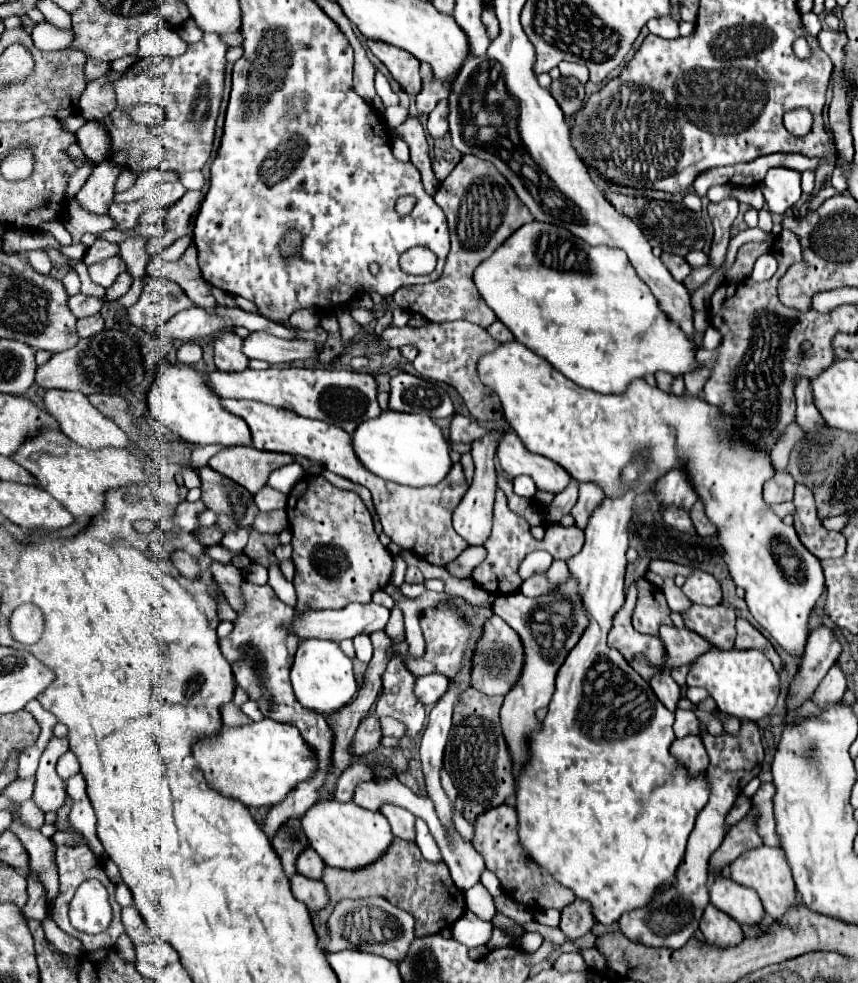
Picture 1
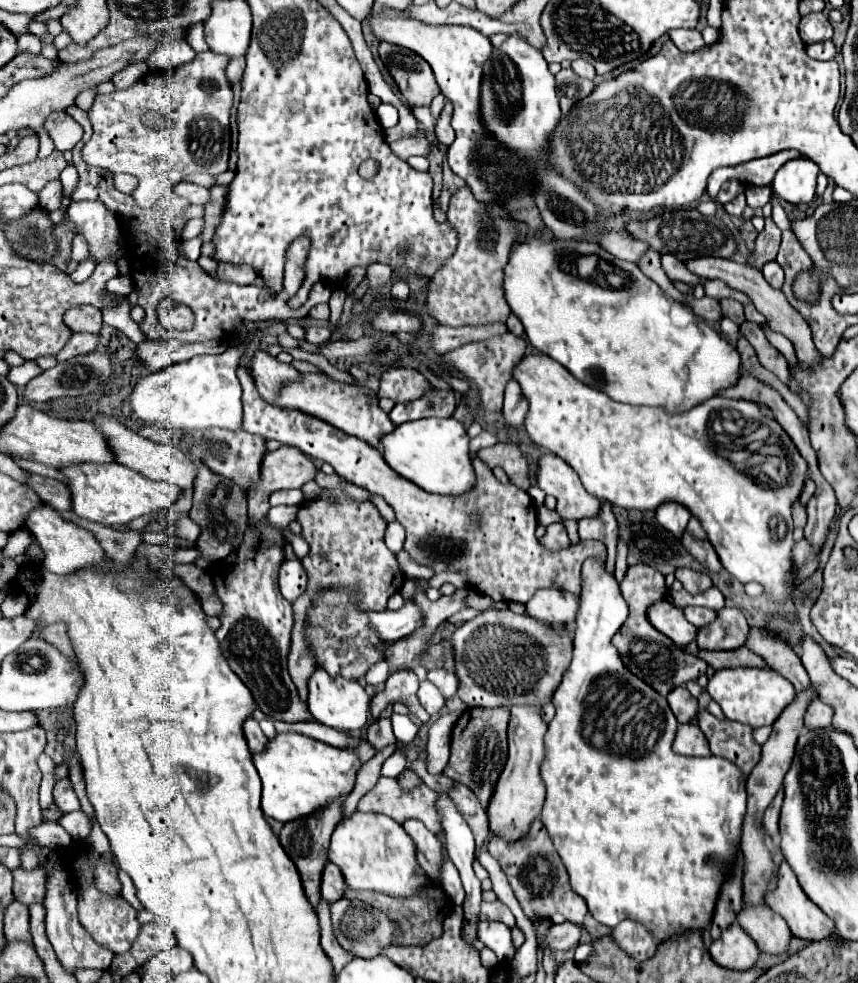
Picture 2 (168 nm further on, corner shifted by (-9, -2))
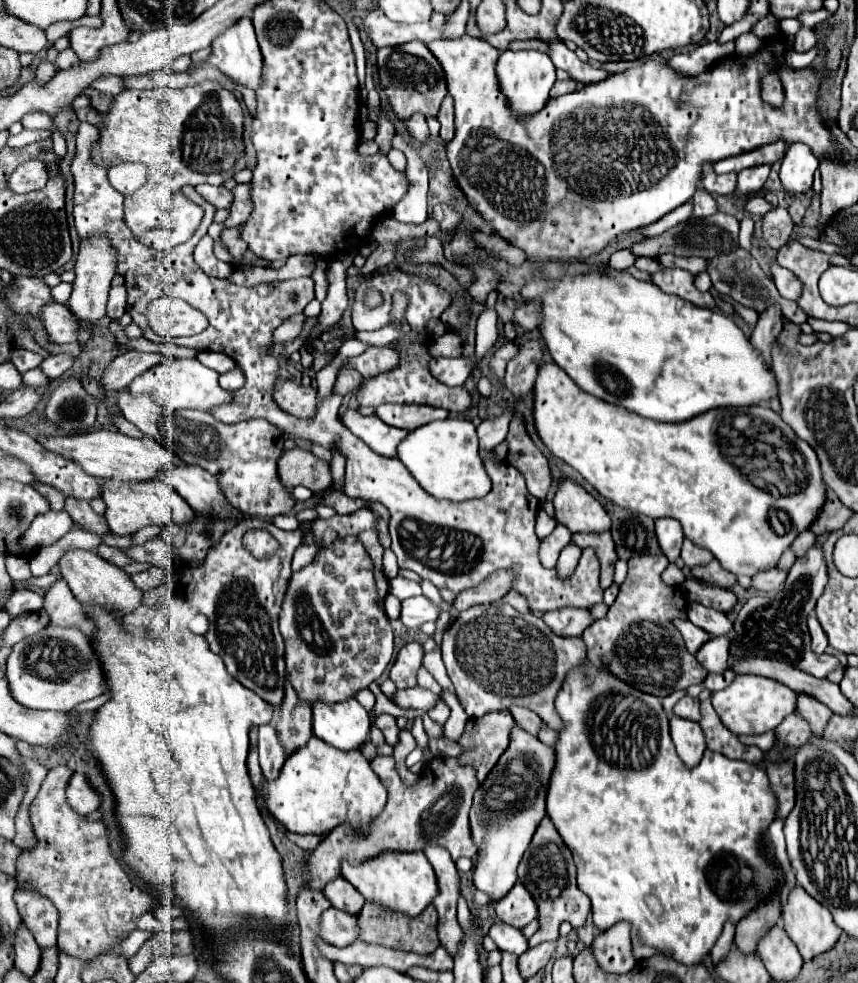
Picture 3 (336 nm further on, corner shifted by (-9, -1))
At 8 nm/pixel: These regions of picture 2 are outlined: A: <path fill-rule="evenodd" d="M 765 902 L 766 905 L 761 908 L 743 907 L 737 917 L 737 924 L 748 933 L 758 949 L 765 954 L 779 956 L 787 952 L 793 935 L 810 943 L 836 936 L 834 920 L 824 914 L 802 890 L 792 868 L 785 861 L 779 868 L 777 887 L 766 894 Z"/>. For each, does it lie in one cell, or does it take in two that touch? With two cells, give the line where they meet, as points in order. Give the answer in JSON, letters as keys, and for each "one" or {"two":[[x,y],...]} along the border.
{"A":{"two":[[766,905],[785,922],[793,934]]}}

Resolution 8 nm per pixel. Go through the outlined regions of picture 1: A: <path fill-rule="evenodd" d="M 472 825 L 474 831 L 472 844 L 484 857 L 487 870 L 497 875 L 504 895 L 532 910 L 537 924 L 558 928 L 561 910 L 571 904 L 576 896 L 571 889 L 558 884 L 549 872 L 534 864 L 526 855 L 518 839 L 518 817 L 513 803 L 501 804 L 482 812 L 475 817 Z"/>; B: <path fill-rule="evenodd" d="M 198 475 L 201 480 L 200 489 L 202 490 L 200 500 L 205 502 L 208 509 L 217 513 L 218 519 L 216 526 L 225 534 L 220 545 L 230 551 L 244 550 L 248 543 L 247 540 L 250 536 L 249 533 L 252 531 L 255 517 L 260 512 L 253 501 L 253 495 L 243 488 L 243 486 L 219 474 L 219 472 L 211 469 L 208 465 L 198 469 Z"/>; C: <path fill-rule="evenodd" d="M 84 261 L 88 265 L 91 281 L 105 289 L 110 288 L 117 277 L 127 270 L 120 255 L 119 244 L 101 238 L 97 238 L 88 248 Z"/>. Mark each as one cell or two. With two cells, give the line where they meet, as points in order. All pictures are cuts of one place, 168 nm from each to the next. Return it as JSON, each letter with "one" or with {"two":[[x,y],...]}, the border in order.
{"A":{"two":[[560,910],[557,908],[544,908],[533,912]]},"B":{"two":[[251,530],[238,525],[224,533]]},"C":{"two":[[119,255],[106,256],[88,265]]}}

